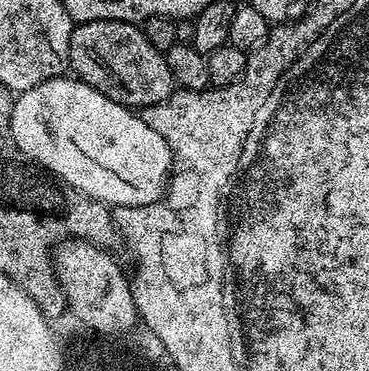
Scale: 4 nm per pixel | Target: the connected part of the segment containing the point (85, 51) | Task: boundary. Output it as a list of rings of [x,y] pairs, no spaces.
[[[127,20],[77,23],[70,34],[68,66],[75,79],[94,86],[94,90],[106,94],[106,98],[133,110],[153,108],[174,91],[165,53],[152,46],[143,31]]]

